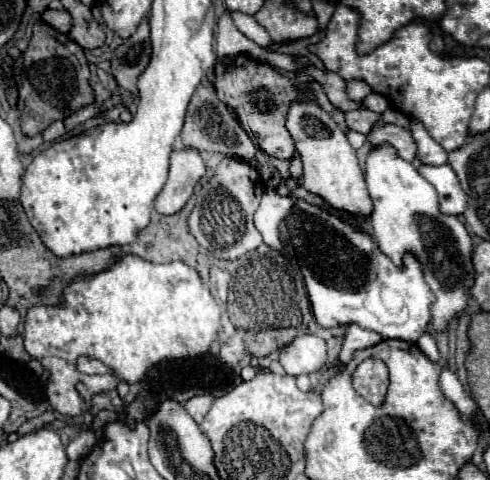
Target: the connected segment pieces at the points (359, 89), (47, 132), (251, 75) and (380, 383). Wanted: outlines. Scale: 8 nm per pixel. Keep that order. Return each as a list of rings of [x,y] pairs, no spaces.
[[[351,80],[351,82],[347,82],[347,96],[349,96],[351,100],[363,102],[369,94],[371,94],[371,88],[369,88],[365,82],[361,82],[361,80]]]
[[[57,120],[57,122],[53,122],[53,124],[49,124],[45,130],[43,130],[43,140],[45,142],[55,142],[55,140],[59,140],[61,136],[65,134],[65,128],[63,128],[63,122],[61,120]]]
[[[249,54],[217,60],[213,84],[217,90],[217,98],[235,112],[241,126],[255,136],[259,148],[265,154],[283,160],[291,160],[295,156],[295,144],[289,136],[289,130],[285,128],[285,116],[293,102],[305,98],[305,90],[297,88],[291,78],[277,72],[271,64],[255,60]]]
[[[365,360],[355,370],[359,396],[369,400],[369,404],[381,406],[385,402],[385,392],[389,386],[389,372],[381,360]]]

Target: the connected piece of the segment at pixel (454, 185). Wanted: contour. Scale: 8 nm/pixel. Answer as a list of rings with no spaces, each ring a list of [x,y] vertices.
[[[449,164],[443,166],[419,166],[421,176],[425,178],[433,178],[433,186],[437,188],[439,194],[439,204],[441,204],[441,212],[443,214],[453,214],[459,216],[465,212],[467,208],[467,198],[465,192],[459,186],[459,180],[453,172],[453,168]]]

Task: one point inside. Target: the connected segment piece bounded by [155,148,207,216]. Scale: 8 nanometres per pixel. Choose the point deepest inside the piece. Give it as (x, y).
(187, 167)

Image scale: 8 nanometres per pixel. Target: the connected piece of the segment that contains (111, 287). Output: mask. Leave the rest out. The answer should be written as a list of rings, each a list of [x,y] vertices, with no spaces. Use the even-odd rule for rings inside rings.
[[[125,256],[121,258],[111,270],[107,272],[101,272],[93,278],[79,278],[77,282],[73,282],[67,290],[65,290],[65,302],[63,306],[59,308],[49,308],[49,306],[35,306],[29,310],[27,318],[25,318],[25,350],[37,358],[37,362],[43,364],[43,368],[47,368],[51,372],[49,380],[47,380],[47,400],[51,404],[53,410],[65,414],[65,416],[77,416],[81,412],[85,412],[89,408],[89,396],[93,394],[99,394],[99,392],[109,392],[109,390],[115,390],[119,382],[127,382],[127,384],[135,384],[135,382],[141,382],[147,374],[149,368],[153,368],[155,364],[163,362],[163,360],[179,360],[179,358],[193,358],[193,356],[201,356],[205,354],[209,348],[211,348],[211,342],[219,336],[219,330],[221,330],[221,310],[219,310],[219,304],[215,302],[215,298],[211,296],[209,288],[203,284],[199,272],[185,264],[185,262],[169,262],[169,264],[153,264],[153,262],[147,262],[147,260],[141,260],[139,256]],[[79,356],[91,356],[91,358],[97,358],[101,360],[105,366],[109,366],[113,370],[113,374],[103,374],[103,376],[87,376],[87,374],[79,374],[77,368],[75,368],[75,360]],[[77,382],[83,382],[87,386],[87,396],[79,396],[75,384]]]

